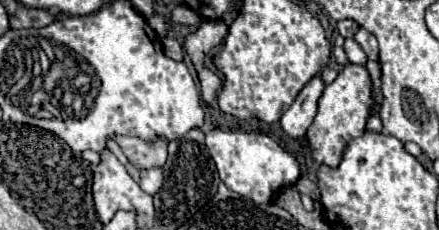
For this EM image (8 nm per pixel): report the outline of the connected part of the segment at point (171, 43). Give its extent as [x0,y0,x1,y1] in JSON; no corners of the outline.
[162,38,182,60]

